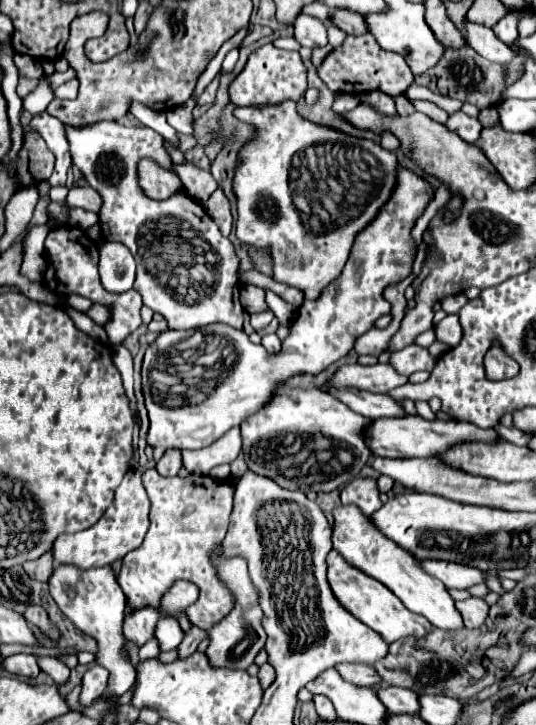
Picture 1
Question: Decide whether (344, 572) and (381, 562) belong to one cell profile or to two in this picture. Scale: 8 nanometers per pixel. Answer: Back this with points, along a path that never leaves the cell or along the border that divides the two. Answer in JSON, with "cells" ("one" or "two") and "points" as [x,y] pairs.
{"cells":"two","points":[[339,554],[344,556],[345,560],[351,563],[351,566],[355,566],[361,572],[371,575],[375,580],[381,581],[381,583]]}

